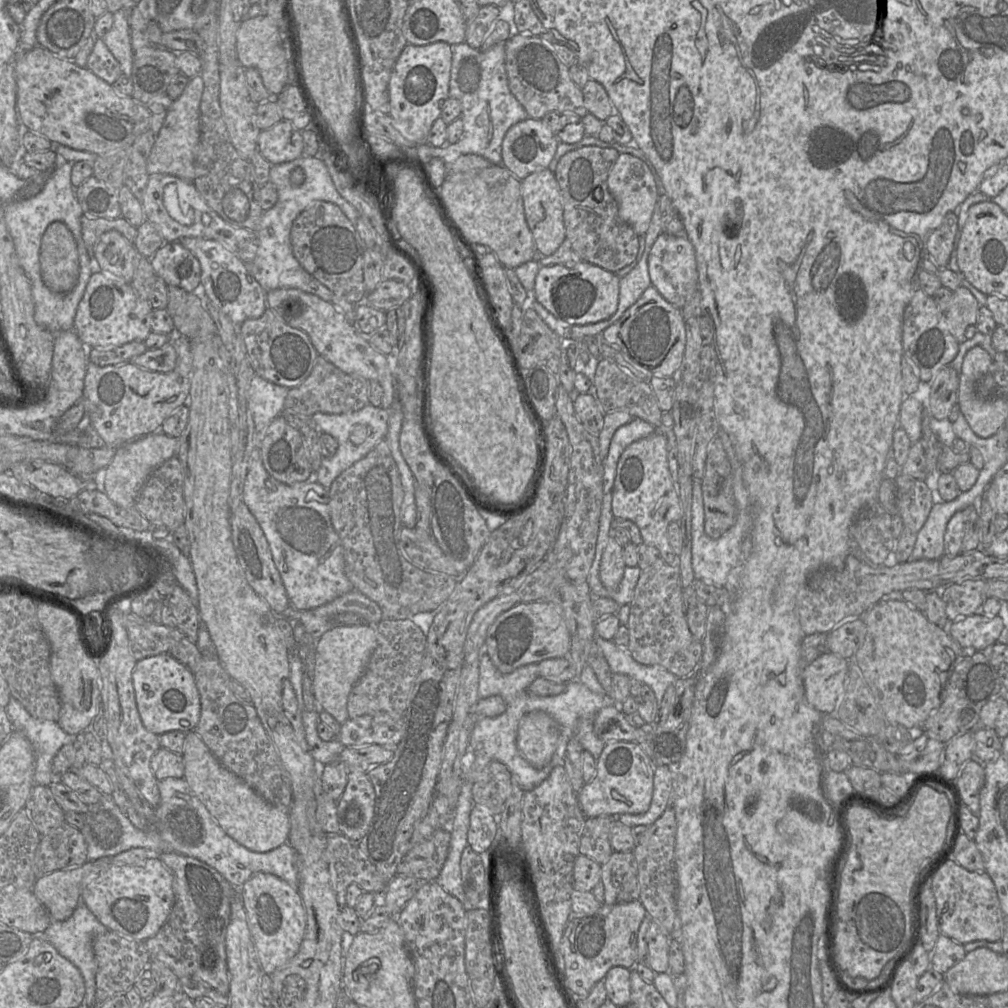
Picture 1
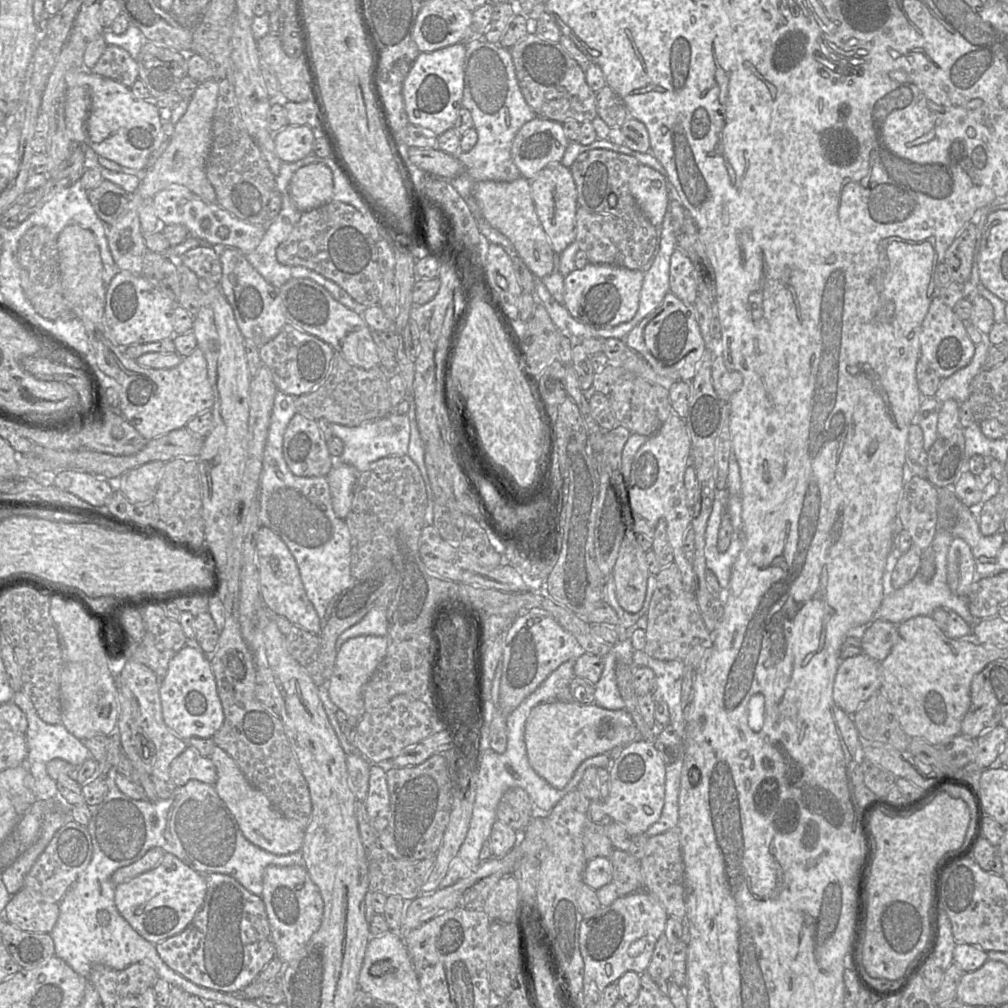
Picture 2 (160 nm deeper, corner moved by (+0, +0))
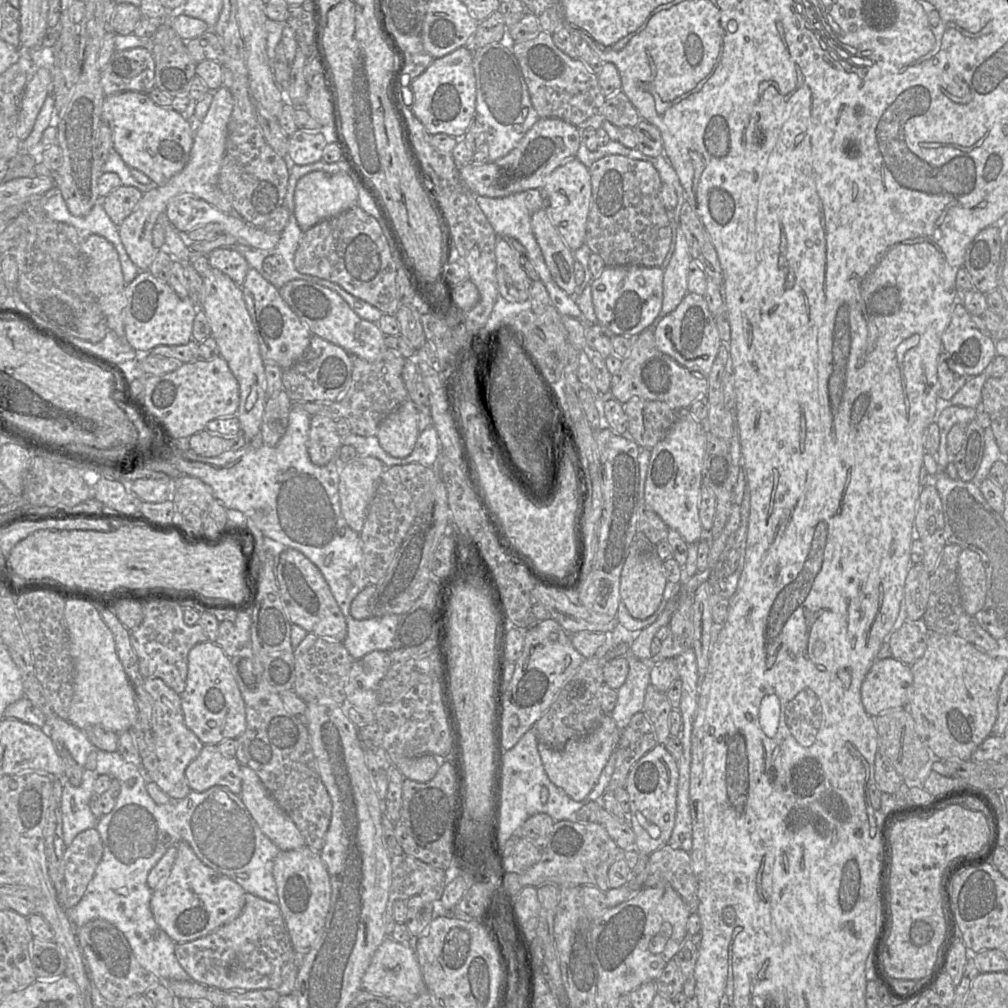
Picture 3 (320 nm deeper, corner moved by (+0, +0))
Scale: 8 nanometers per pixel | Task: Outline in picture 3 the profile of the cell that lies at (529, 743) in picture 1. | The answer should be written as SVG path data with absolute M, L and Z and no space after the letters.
M604 714L598 727L588 736L570 741L563 750L557 751L538 742L538 751L545 772L552 783L561 788L575 801L585 800L593 790L611 754L616 750L621 731L610 714Z

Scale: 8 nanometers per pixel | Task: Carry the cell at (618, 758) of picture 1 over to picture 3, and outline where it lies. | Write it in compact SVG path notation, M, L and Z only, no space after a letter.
M657 744L630 769L625 789L629 795L630 826L635 833L638 853L650 855L668 844L675 824L678 762L663 744Z

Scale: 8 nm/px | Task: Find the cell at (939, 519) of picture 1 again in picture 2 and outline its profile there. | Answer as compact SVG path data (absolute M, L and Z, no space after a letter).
M938 528L936 531L936 534L933 538L933 541L930 545L930 547L933 550L934 553L934 562L935 562L935 574L930 579L925 579L922 577L919 573L913 578L909 583L904 585L900 588L889 588L887 587L885 583L885 594L881 601L881 604L877 611L874 614L875 618L887 620L890 622L893 622L895 624L899 624L901 622L904 622L910 618L916 617L916 616L931 616L933 611L936 608L943 608L944 610L952 610L956 612L961 618L963 618L968 624L973 625L975 624L975 620L980 620L976 617L974 617L968 608L968 604L965 598L957 596L955 593L952 592L948 585L947 581L947 552L949 549L949 545L952 541L953 537L951 534L944 530Z

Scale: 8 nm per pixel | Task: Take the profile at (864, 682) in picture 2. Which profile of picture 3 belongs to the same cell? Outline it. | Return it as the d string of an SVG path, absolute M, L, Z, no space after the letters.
M894 658L876 659L861 685L861 701L875 717L885 711L906 708L913 682L910 666Z

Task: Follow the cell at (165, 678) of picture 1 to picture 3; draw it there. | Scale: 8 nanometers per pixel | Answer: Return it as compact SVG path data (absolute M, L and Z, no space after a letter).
M206 641L190 650L186 687L179 696L186 726L204 745L236 739L245 731L245 703L232 673L230 657L218 644Z

